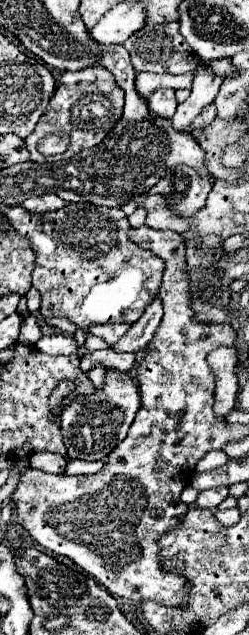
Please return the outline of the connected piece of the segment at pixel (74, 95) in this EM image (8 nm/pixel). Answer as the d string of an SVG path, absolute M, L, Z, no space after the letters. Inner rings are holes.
M99 65L83 69L83 71L75 71L75 73L73 71L63 73L63 77L59 79L57 91L55 91L53 99L49 101L47 109L43 111L43 115L41 115L35 131L23 139L25 147L29 149L29 161L43 164L71 159L73 155L81 153L83 149L89 149L89 147L95 147L97 143L101 143L107 137L107 133L115 127L115 123L121 119L121 113L123 113L123 95L125 93L115 83L113 75L107 69L99 67ZM57 131L67 133L71 137L69 149L63 155L43 157L37 151L39 139L45 137L45 135L57 133Z

